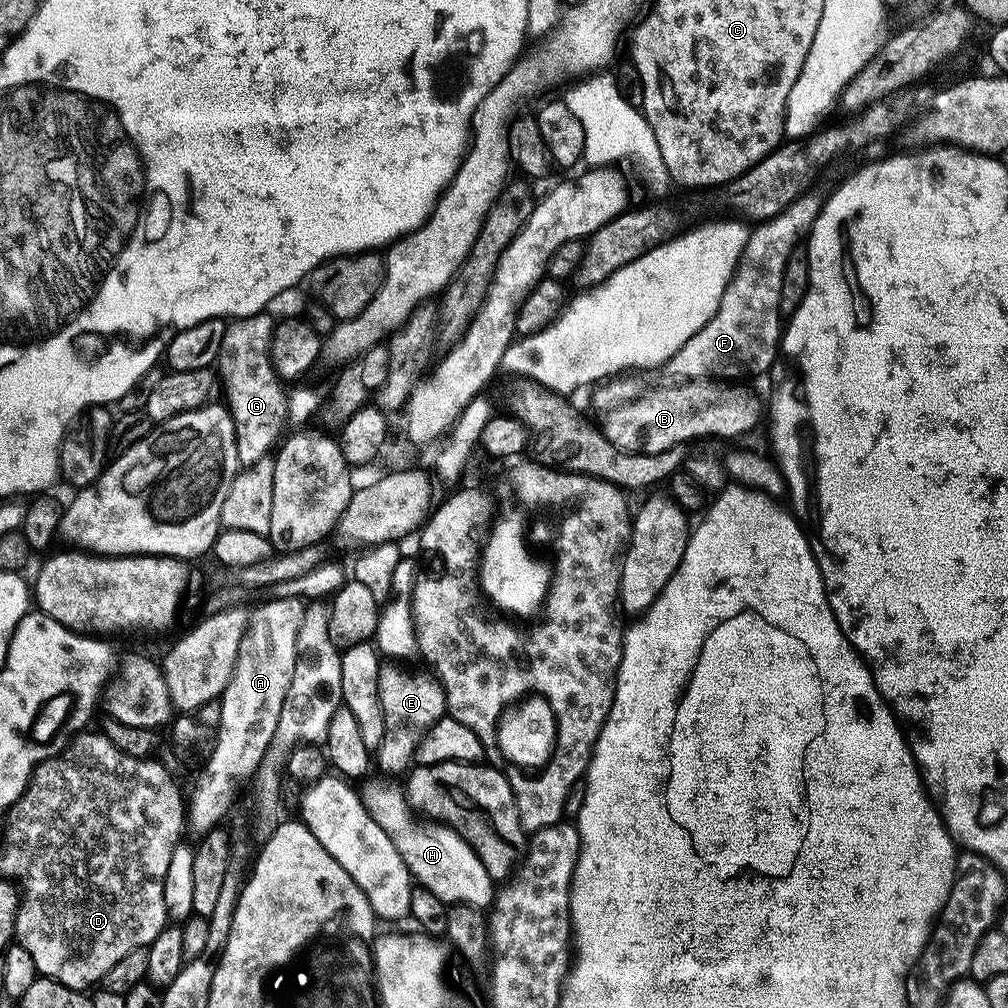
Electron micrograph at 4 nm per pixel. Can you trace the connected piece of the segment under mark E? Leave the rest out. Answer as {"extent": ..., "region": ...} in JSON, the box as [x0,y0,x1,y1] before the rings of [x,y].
{"extent":[374,663,446,774],"region":[[[381,663],[378,674],[378,698],[382,706],[384,733],[382,742],[374,750],[374,760],[380,763],[386,774],[407,773],[413,763],[418,742],[428,727],[446,714],[444,687],[440,685],[440,679],[428,670],[403,672],[396,664],[399,663]]]}

